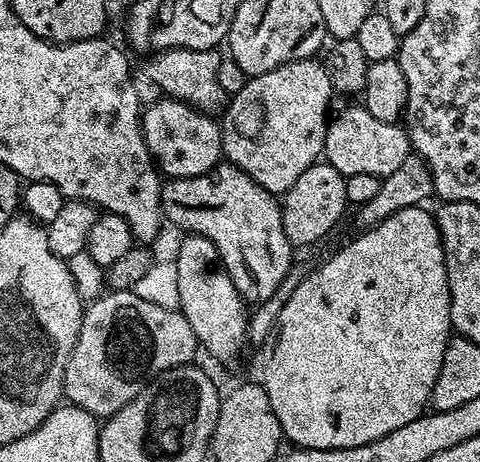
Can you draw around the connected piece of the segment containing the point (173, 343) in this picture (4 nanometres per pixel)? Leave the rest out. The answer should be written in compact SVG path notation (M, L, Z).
M132 290L104 292L96 301L87 303L74 352L70 352L70 360L66 364L64 398L71 405L90 412L96 419L107 420L126 408L126 404L141 394L153 378L179 366L189 365L195 359L192 357L196 350L198 343L194 328L190 328L186 316L179 309L159 307L134 294Z

